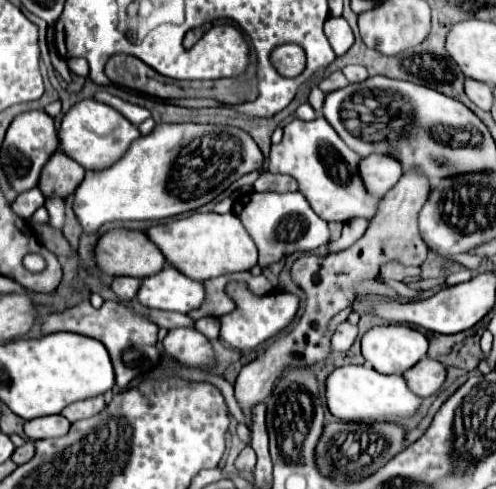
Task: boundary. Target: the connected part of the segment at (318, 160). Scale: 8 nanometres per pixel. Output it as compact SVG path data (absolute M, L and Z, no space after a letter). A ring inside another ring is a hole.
M317 117L315 121L293 119L285 125L283 141L279 145L271 145L269 171L291 175L299 183L299 193L305 195L321 219L345 223L351 217L371 219L379 203L379 199L369 197L361 177L357 177L359 159L361 157L341 141L341 137L323 117Z

